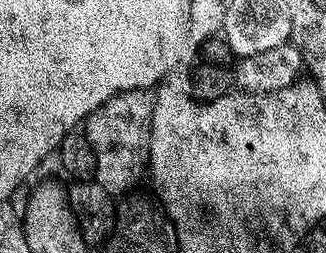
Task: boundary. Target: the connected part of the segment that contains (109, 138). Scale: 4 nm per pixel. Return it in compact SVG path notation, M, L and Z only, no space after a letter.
M150 90L126 91L114 95L85 120L85 134L95 154L93 179L109 197L125 194L148 170L154 104L155 97Z

